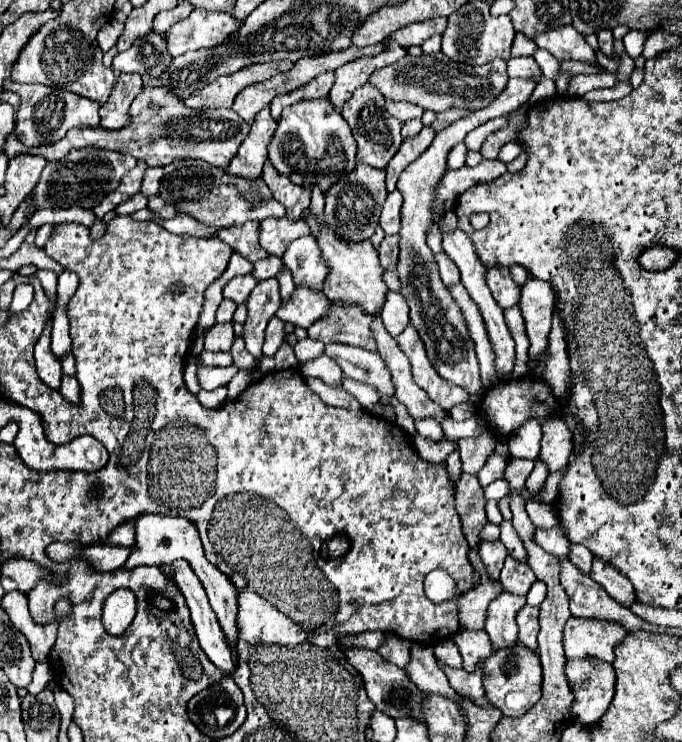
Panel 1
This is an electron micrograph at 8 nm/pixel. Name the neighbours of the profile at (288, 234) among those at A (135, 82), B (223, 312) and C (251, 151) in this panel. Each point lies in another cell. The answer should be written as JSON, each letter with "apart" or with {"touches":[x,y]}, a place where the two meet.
{"A":"apart","B":"apart","C":"apart"}

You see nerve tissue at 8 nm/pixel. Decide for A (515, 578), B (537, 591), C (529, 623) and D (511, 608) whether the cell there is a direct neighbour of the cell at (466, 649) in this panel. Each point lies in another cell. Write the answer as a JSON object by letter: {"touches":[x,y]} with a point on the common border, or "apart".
{"A":"apart","B":"apart","C":"apart","D":{"touches":[489,638]}}

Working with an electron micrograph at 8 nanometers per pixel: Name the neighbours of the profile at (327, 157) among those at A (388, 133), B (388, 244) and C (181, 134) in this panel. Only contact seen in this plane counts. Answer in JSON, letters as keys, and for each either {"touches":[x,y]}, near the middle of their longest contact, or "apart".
{"A":{"touches":[351,132]},"B":"apart","C":"apart"}

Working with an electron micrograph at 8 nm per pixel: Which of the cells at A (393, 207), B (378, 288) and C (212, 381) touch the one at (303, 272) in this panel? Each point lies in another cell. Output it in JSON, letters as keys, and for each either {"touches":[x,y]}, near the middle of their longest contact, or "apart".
{"A":"apart","B":{"touches":[322,261]},"C":"apart"}

